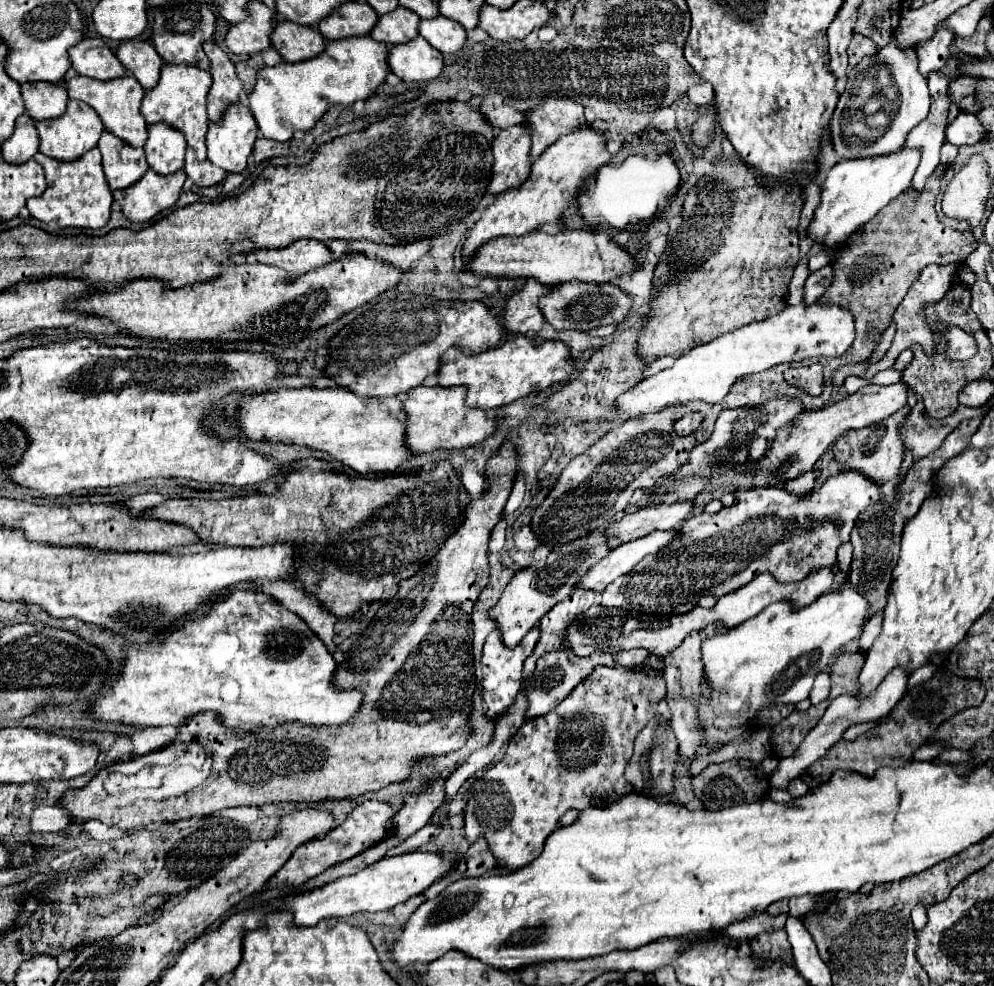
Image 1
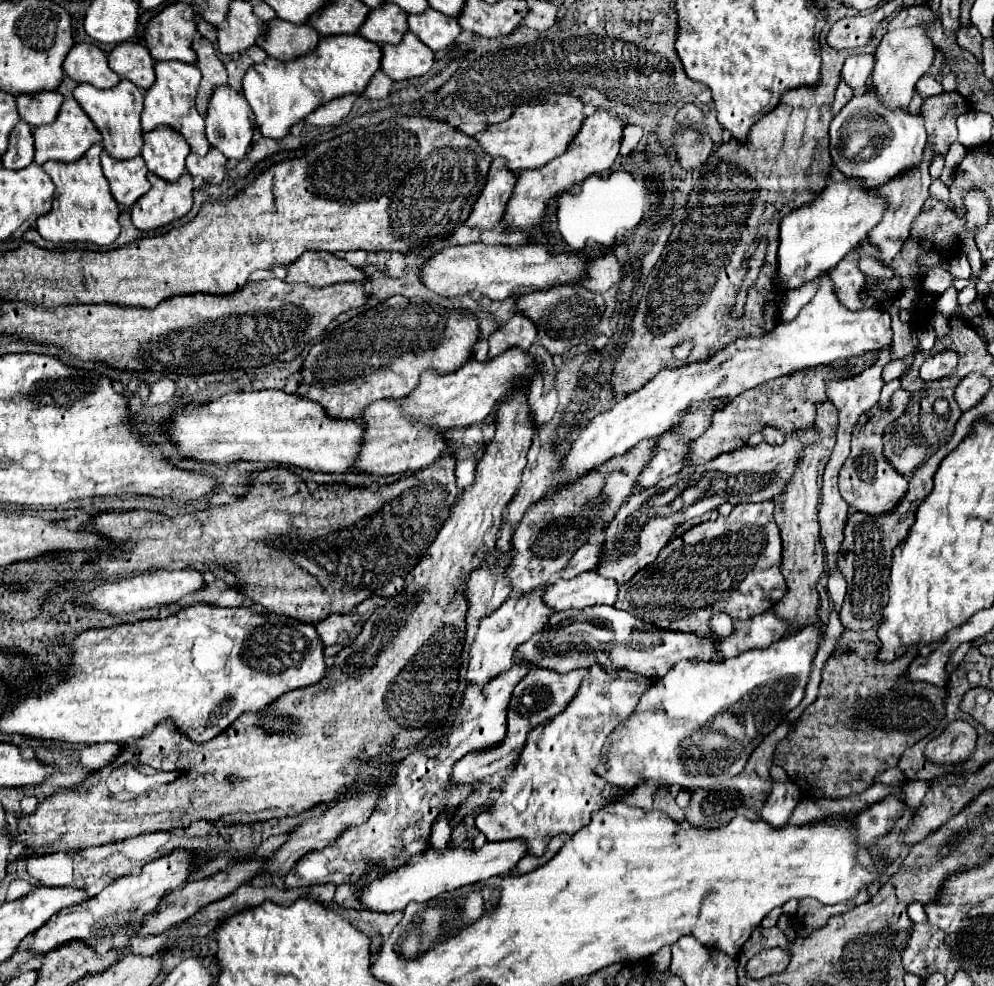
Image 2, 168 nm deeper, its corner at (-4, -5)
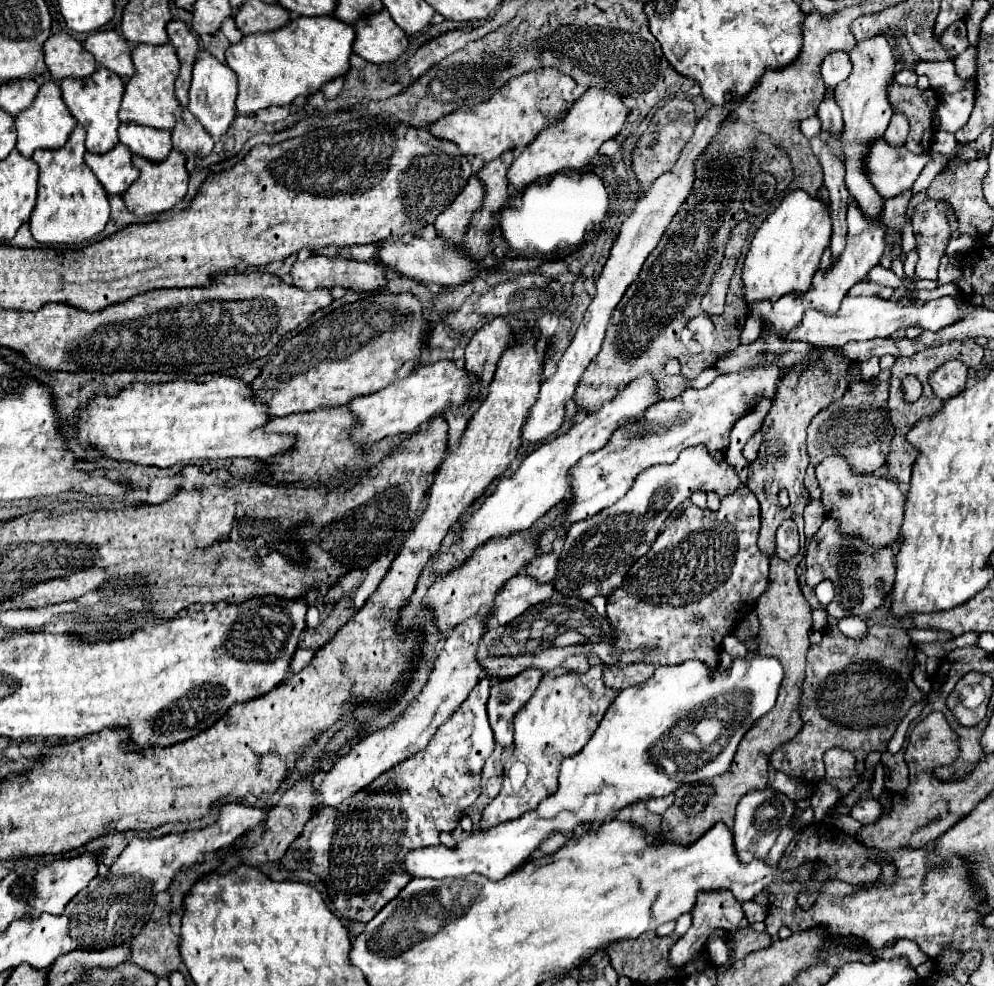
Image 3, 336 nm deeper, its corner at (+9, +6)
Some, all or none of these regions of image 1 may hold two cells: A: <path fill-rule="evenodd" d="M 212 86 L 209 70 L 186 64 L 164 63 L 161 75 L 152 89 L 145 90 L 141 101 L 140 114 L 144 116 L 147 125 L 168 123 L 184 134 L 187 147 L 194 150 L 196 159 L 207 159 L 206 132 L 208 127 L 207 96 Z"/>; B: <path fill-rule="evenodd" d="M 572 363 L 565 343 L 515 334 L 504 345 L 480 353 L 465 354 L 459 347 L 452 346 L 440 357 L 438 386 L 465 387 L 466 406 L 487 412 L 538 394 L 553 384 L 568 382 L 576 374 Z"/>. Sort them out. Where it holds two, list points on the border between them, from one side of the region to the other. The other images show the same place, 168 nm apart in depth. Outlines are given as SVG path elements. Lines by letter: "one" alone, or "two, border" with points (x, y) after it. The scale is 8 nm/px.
A: one
B: one

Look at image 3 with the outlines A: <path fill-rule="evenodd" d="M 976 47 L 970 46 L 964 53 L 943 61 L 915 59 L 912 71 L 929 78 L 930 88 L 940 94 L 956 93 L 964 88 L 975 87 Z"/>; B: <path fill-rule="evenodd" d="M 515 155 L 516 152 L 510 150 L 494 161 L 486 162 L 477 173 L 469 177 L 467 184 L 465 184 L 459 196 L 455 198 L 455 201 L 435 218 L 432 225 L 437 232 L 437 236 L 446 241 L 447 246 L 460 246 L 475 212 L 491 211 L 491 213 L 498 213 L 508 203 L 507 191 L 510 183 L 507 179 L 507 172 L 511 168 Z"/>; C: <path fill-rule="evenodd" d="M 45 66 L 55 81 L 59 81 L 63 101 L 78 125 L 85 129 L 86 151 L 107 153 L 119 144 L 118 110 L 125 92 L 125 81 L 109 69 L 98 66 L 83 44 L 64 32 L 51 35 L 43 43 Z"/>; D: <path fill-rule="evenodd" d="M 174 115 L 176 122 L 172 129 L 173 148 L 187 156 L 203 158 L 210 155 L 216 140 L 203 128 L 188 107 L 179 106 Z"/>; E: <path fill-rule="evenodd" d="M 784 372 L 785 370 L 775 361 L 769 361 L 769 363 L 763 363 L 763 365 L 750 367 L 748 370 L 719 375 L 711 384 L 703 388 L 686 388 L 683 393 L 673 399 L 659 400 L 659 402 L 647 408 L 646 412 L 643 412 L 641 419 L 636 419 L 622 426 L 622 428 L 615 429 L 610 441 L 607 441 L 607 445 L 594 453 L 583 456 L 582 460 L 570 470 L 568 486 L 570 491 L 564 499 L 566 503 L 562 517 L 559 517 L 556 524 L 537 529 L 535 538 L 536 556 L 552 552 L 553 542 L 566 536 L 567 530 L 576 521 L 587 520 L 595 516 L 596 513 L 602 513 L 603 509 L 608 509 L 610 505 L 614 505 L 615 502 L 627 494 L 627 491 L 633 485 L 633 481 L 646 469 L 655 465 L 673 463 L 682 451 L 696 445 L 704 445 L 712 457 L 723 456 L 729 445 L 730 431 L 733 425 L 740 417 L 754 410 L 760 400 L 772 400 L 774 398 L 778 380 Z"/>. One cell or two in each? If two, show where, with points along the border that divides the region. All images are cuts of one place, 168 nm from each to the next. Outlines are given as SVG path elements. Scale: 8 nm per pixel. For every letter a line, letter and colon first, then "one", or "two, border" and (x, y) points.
A: two, border (952, 60), (954, 72), (958, 76), (973, 78)
B: two, border (473, 174), (484, 187), (483, 198), (476, 209), (477, 211)
C: two, border (98, 67), (86, 76), (79, 78), (67, 77), (59, 81)
D: one
E: one

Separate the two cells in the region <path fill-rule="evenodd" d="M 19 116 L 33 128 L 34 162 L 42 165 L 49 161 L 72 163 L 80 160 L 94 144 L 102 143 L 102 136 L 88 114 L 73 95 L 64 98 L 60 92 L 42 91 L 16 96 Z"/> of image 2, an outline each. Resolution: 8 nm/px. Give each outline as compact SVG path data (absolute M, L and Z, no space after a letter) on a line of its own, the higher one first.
M57 90L20 94L15 98L20 118L31 128L51 124L56 120L65 100Z
M73 95L65 98L56 120L53 120L51 124L33 128L33 136L35 140L34 162L39 165L49 161L76 162L84 156L85 152L88 152L92 145L102 143L102 136L96 129L96 125L90 120L88 114L85 114Z

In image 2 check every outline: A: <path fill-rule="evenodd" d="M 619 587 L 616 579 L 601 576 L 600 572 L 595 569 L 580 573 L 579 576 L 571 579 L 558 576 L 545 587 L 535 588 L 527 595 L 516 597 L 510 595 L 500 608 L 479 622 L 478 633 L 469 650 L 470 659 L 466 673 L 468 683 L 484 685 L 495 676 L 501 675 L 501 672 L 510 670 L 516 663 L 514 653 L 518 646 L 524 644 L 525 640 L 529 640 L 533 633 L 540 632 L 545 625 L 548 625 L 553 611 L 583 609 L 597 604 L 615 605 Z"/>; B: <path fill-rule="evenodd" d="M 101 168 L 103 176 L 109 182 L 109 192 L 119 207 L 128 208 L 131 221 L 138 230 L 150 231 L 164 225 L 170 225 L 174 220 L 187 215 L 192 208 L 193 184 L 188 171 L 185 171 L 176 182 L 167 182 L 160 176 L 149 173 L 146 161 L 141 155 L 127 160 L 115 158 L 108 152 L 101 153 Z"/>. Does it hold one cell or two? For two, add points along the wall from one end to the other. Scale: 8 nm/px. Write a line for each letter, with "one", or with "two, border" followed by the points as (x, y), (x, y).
A: two, border (545, 587), (542, 597), (543, 601), (553, 610)
B: two, border (148, 172), (146, 177), (150, 186), (146, 193), (130, 208)

